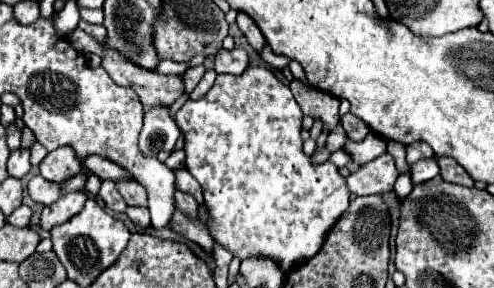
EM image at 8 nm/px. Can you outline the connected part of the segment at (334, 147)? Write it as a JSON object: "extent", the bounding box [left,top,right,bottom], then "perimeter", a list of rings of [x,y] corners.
{"extent":[326,125,346,151],"perimeter":[[[336,125],[332,131],[330,131],[330,135],[328,135],[328,141],[326,141],[326,149],[328,151],[338,151],[338,149],[342,149],[344,145],[346,145],[346,133],[344,133],[344,129],[340,127],[340,125]]]}

